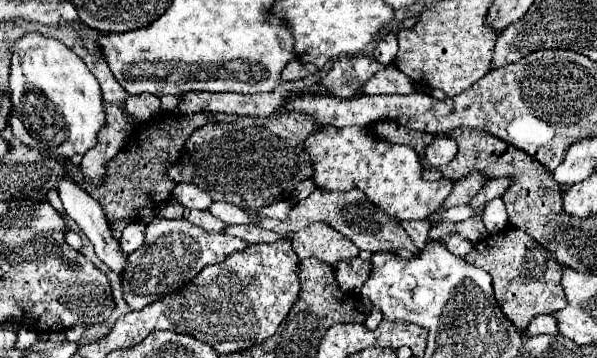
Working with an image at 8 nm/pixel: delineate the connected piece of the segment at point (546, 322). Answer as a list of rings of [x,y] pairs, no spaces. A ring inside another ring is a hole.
[[[543,314],[543,316],[535,316],[531,320],[531,324],[527,326],[527,334],[529,336],[537,336],[537,334],[557,334],[557,320],[553,314]]]

